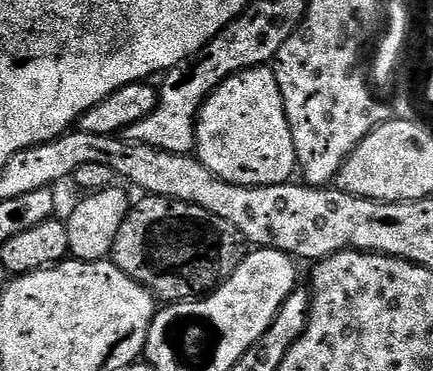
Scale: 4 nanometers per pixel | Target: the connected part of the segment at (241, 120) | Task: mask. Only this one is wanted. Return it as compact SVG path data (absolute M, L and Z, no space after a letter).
M272 67L246 68L228 76L205 100L195 121L195 156L203 167L226 180L244 188L257 188L261 184L284 184L297 168L297 151L287 122L283 94L279 90L276 71Z

